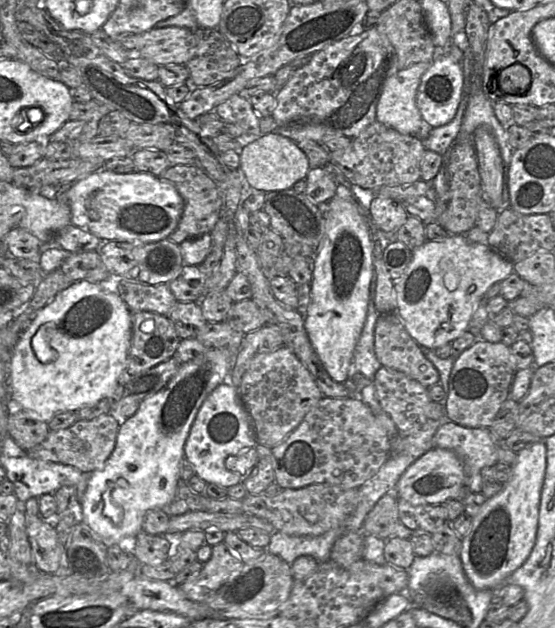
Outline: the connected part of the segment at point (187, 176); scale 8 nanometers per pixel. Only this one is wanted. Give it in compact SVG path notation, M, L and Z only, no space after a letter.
M197 165L170 166L158 177L172 183L184 201L180 221L169 240L180 245L189 238L211 233L222 210L221 190L216 182Z

